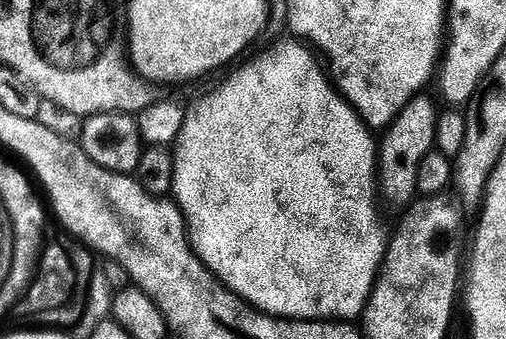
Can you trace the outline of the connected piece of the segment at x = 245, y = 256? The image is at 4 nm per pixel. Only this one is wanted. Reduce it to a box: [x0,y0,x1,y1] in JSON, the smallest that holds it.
[173,44,385,322]

